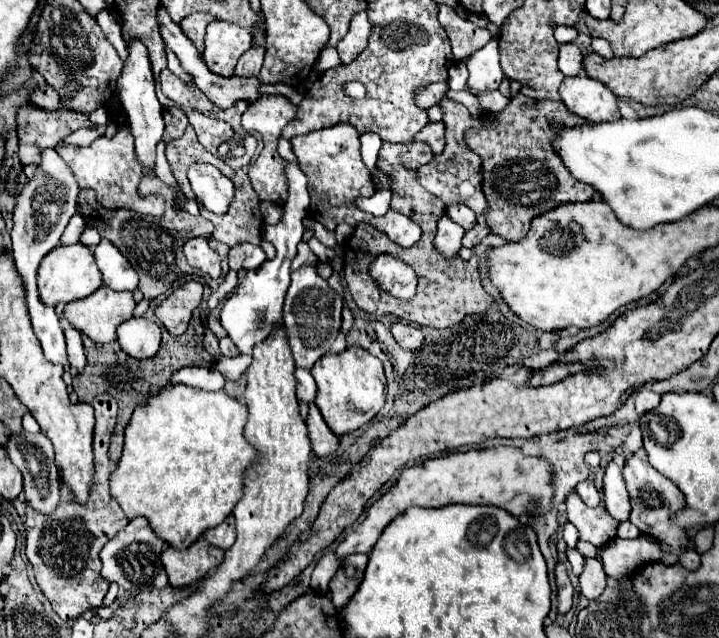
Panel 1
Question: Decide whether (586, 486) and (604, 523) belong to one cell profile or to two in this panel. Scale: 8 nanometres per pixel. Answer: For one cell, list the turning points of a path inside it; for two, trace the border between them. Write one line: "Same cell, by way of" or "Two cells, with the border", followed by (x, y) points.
Two cells, with the border (575, 492), (579, 494), (579, 497), (583, 500), (583, 503), (587, 505), (587, 507), (597, 508), (600, 504), (602, 504)

